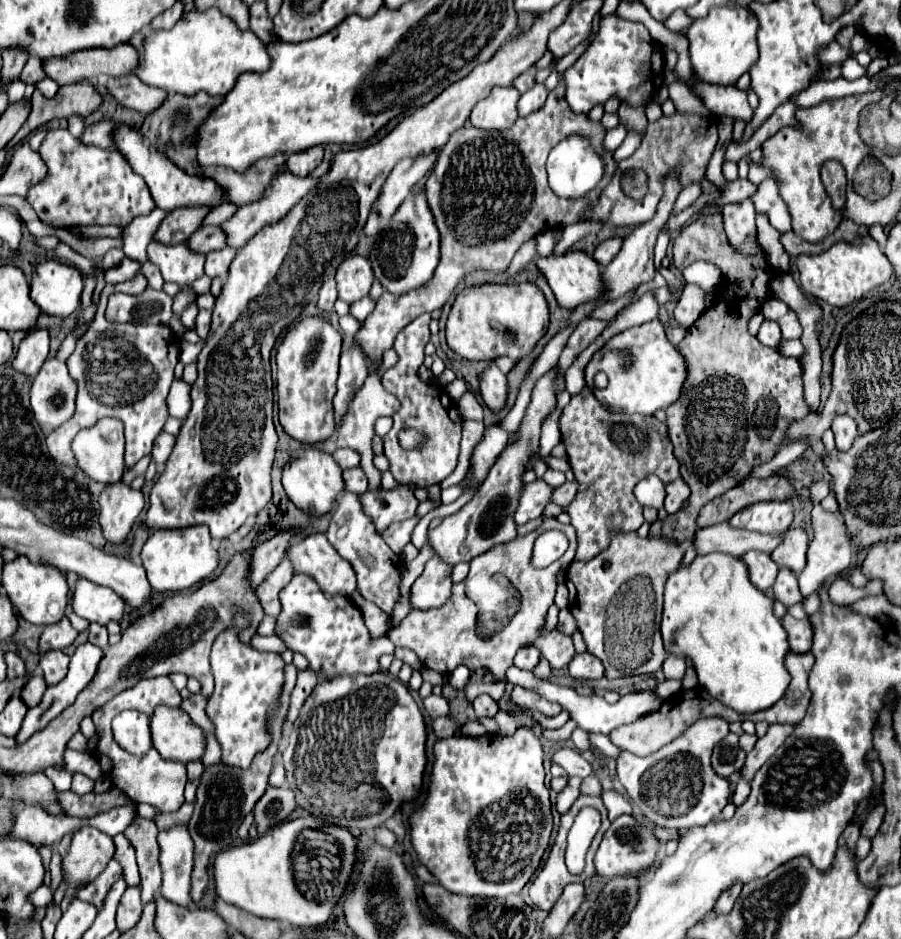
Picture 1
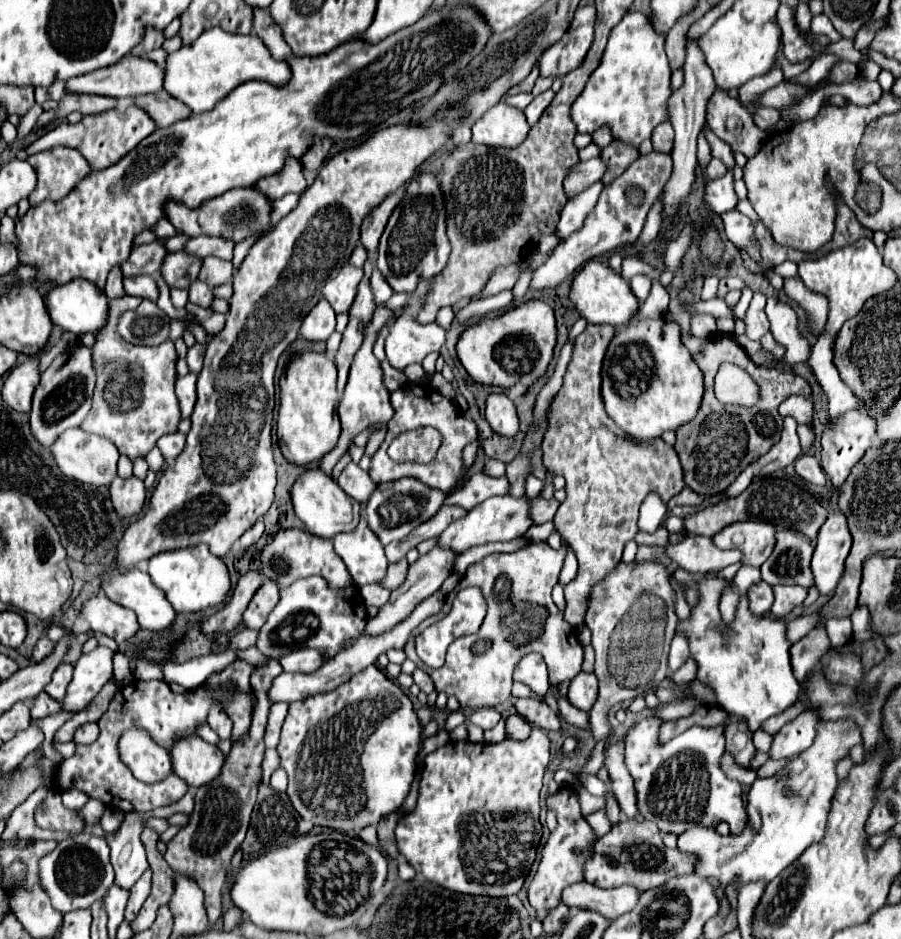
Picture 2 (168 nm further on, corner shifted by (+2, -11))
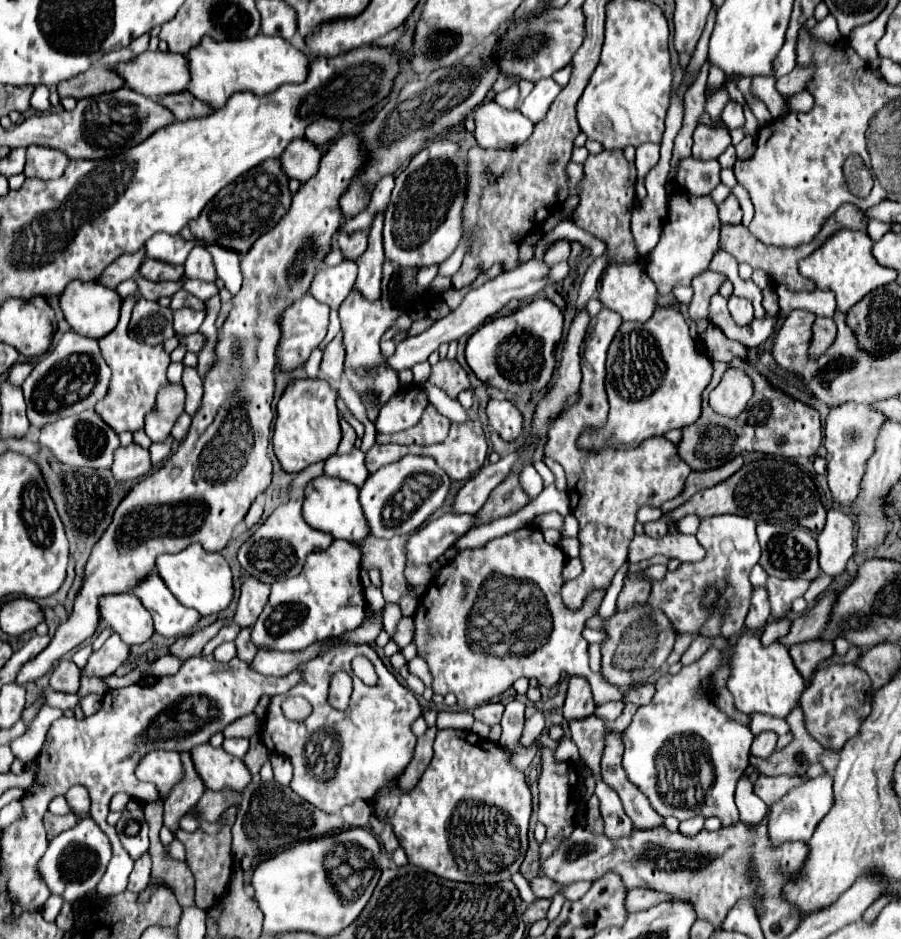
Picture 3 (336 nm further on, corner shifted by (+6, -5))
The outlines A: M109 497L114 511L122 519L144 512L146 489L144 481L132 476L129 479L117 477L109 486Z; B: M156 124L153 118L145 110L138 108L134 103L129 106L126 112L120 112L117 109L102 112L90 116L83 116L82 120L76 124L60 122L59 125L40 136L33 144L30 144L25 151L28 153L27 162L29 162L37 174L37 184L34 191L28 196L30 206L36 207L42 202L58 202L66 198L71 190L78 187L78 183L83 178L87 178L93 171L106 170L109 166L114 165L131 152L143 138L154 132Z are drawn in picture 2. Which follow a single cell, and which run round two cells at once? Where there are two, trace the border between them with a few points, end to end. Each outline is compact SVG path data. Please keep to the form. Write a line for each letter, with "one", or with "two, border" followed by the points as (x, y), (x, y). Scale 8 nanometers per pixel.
A: one
B: two, border (28, 155), (54, 145), (65, 145), (74, 148), (93, 170)

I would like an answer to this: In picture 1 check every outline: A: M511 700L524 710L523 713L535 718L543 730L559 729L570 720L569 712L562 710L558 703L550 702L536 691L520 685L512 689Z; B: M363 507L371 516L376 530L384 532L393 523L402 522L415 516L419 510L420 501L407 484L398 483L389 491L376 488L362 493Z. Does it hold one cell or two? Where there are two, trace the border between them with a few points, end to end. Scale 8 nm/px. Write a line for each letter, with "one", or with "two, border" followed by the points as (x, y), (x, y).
A: two, border (523, 709), (533, 709), (549, 717), (562, 710)
B: one

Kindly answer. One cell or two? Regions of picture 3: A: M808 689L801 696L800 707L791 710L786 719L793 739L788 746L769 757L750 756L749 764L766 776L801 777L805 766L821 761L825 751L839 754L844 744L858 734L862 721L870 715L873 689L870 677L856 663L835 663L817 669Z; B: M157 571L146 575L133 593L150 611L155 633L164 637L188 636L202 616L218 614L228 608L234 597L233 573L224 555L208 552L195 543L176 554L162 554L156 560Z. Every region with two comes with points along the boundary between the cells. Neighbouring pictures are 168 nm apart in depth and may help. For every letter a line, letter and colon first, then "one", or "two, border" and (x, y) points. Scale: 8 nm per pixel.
A: two, border (800, 706), (803, 711), (806, 730), (825, 750)
B: two, border (157, 571), (167, 588), (182, 603), (194, 607), (202, 615)

